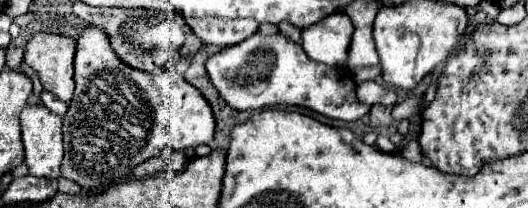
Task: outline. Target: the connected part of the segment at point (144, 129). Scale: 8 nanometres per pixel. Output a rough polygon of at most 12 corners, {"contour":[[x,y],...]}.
{"contour":[[77,38],[61,176],[87,192],[165,148],[213,138],[175,70]]}

